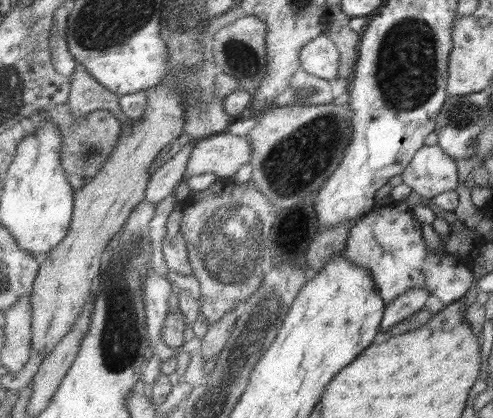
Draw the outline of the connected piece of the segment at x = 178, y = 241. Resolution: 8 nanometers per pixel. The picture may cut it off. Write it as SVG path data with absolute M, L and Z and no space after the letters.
M177 202L166 220L166 232L161 245L161 253L163 253L163 260L168 268L186 276L192 274L192 269L188 260L185 240L179 233L178 225L181 217L182 205Z

